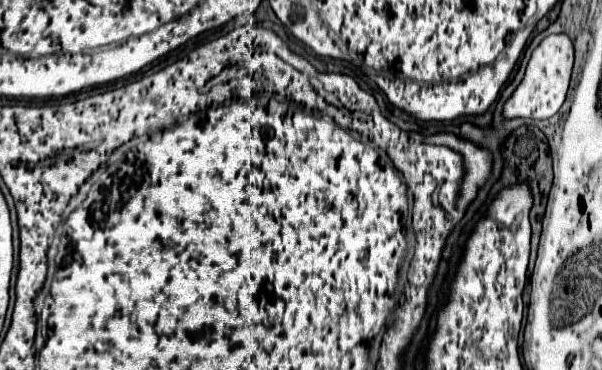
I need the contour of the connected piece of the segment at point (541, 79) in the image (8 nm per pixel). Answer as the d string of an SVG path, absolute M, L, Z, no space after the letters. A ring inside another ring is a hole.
M560 33L560 35L544 37L540 41L540 45L532 51L532 57L528 61L522 83L516 87L512 97L504 103L504 118L550 119L552 115L556 115L566 99L572 61L574 61L574 47L572 47L572 41L568 35Z

